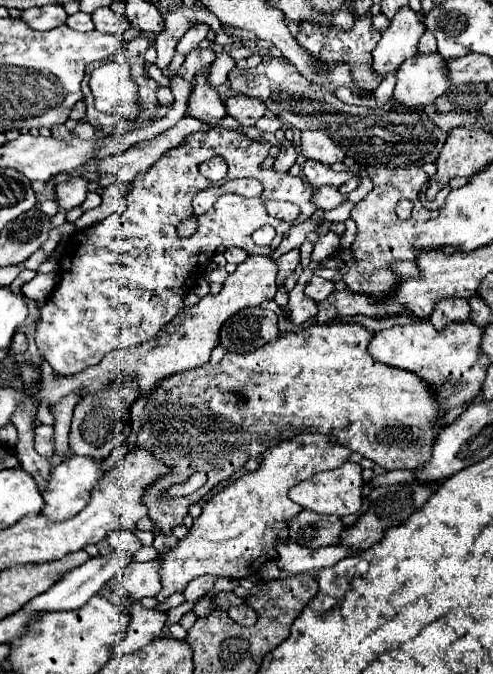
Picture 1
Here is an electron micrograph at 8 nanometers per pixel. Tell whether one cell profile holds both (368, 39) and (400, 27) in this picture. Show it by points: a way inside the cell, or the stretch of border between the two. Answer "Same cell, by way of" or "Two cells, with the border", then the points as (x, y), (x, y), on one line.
Two cells, with the border (381, 32), (380, 42), (372, 51), (372, 67), (377, 74), (383, 76)

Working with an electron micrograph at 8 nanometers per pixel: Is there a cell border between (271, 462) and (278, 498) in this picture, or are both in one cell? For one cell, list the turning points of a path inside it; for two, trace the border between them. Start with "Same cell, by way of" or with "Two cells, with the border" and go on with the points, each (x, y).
Same cell, by way of (269, 480)

